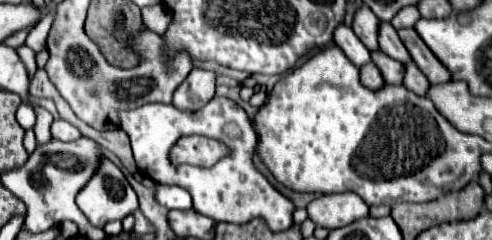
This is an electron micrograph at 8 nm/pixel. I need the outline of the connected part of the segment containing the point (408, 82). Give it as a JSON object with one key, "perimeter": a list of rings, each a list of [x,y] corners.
{"perimeter":[[[408,63],[406,65],[406,75],[404,75],[404,87],[410,89],[412,93],[420,95],[420,97],[426,97],[428,95],[428,79],[422,75],[422,71],[418,71],[418,67],[414,63]]]}

